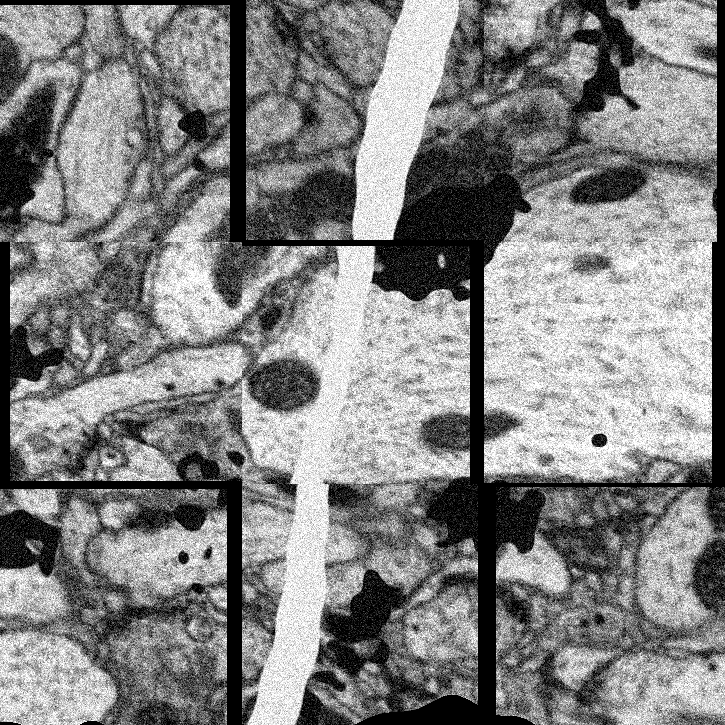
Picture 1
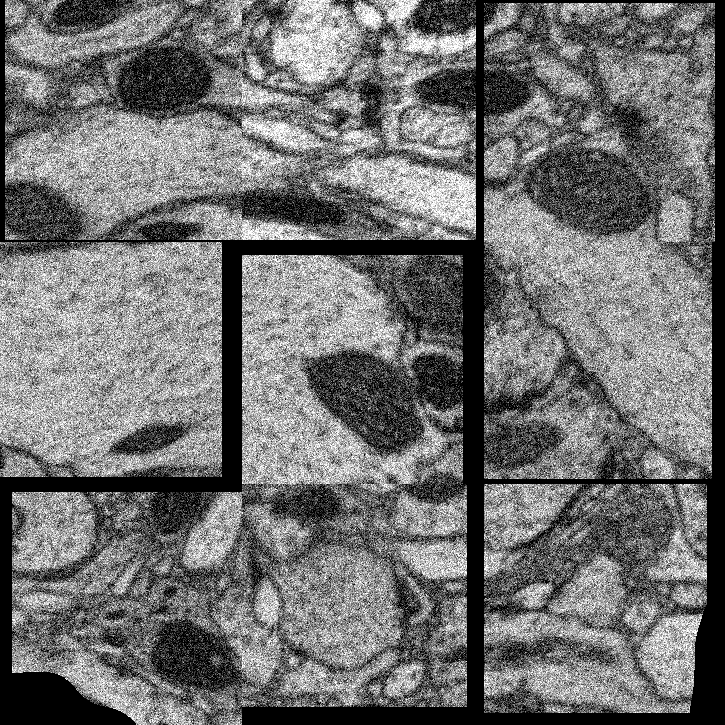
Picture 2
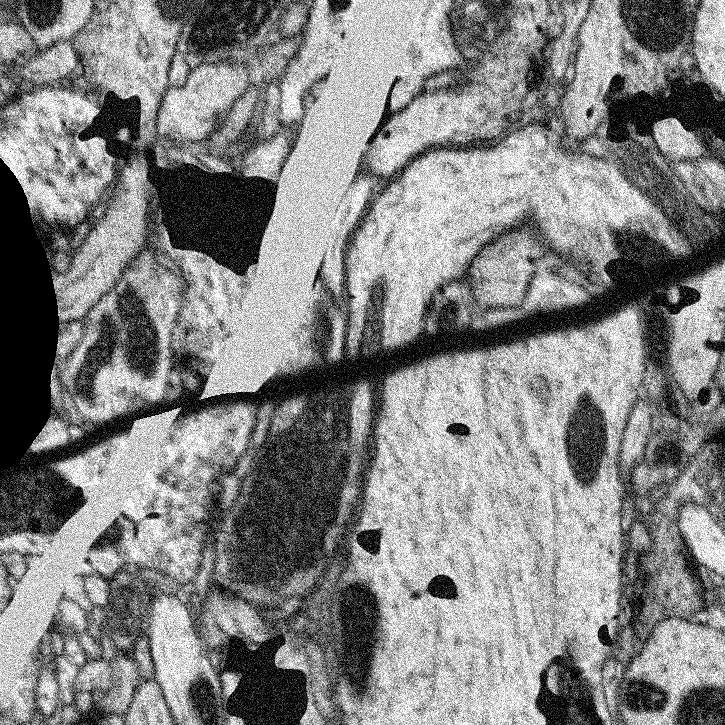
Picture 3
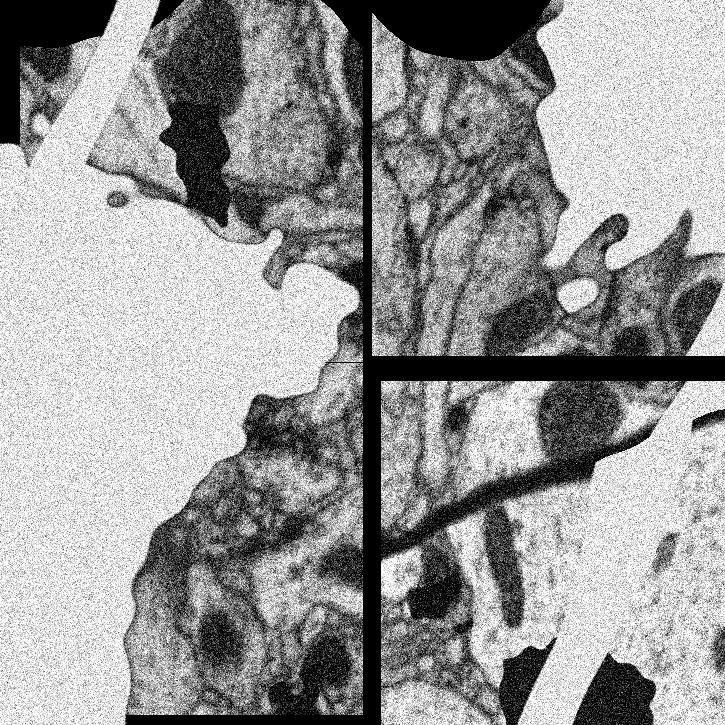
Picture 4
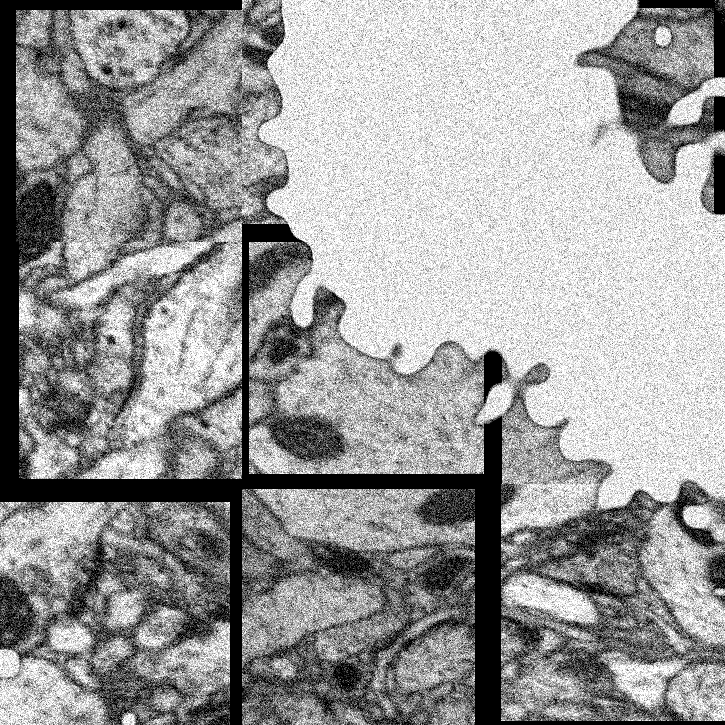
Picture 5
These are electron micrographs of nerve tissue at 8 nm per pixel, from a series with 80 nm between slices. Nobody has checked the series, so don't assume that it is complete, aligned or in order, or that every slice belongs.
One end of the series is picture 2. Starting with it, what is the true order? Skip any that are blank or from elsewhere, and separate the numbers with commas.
2, 4, 1, 5, 3

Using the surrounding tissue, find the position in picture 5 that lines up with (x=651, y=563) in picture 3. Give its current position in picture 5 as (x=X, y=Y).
(x=574, y=550)

